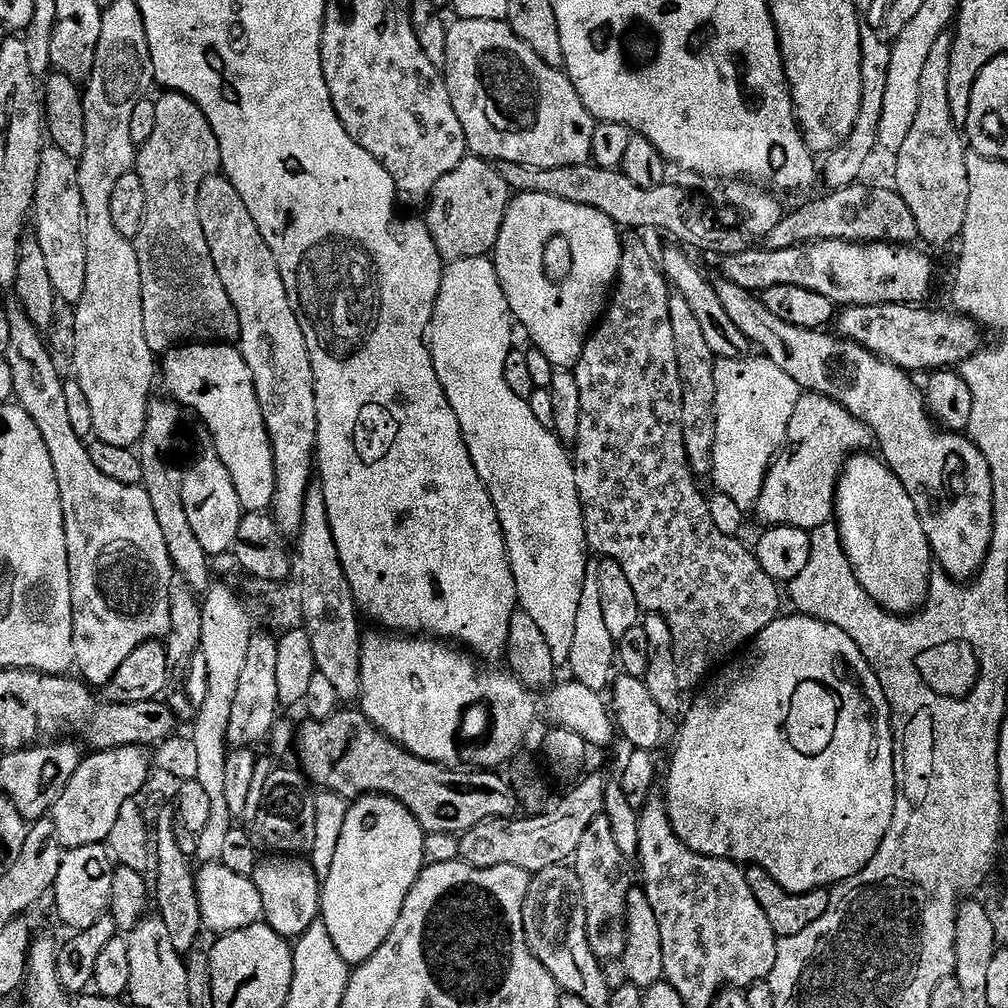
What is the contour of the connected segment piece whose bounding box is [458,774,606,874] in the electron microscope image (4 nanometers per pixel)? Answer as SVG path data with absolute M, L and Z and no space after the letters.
M588 774L573 783L569 787L572 789L556 805L553 803L539 814L525 815L525 820L509 818L478 822L459 837L459 859L475 868L518 866L530 874L571 861L582 842L582 834L586 834L590 822L604 811L605 785L605 778Z

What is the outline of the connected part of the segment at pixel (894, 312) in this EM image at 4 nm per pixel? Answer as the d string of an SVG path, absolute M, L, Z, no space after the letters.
M853 304L839 313L838 332L845 340L853 340L855 344L889 360L909 374L951 369L963 364L982 347L982 329L969 316L959 315L952 310L935 312L932 308L924 307L928 306Z

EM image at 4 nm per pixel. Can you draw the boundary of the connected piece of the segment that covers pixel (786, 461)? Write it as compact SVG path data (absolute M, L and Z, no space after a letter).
M815 394L801 395L798 406L794 406L794 418L790 418L788 439L784 447L776 453L776 459L768 467L764 475L762 494L758 498L754 515L773 528L801 528L803 532L811 534L815 528L829 523L833 519L836 506L836 483L840 481L840 471L844 468L848 457L863 453L873 447L874 437L867 424L863 424L850 410L838 406L825 396Z

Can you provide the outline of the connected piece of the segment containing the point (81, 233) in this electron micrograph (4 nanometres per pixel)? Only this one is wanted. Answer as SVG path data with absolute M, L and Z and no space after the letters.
M51 146L45 147L44 153L40 155L40 181L36 187L34 205L34 235L38 238L38 246L42 246L42 254L46 258L50 273L50 283L54 286L57 297L63 303L65 300L68 306L76 305L86 290L86 230L82 190L78 186L78 164L70 158L70 154L62 154L62 150Z

